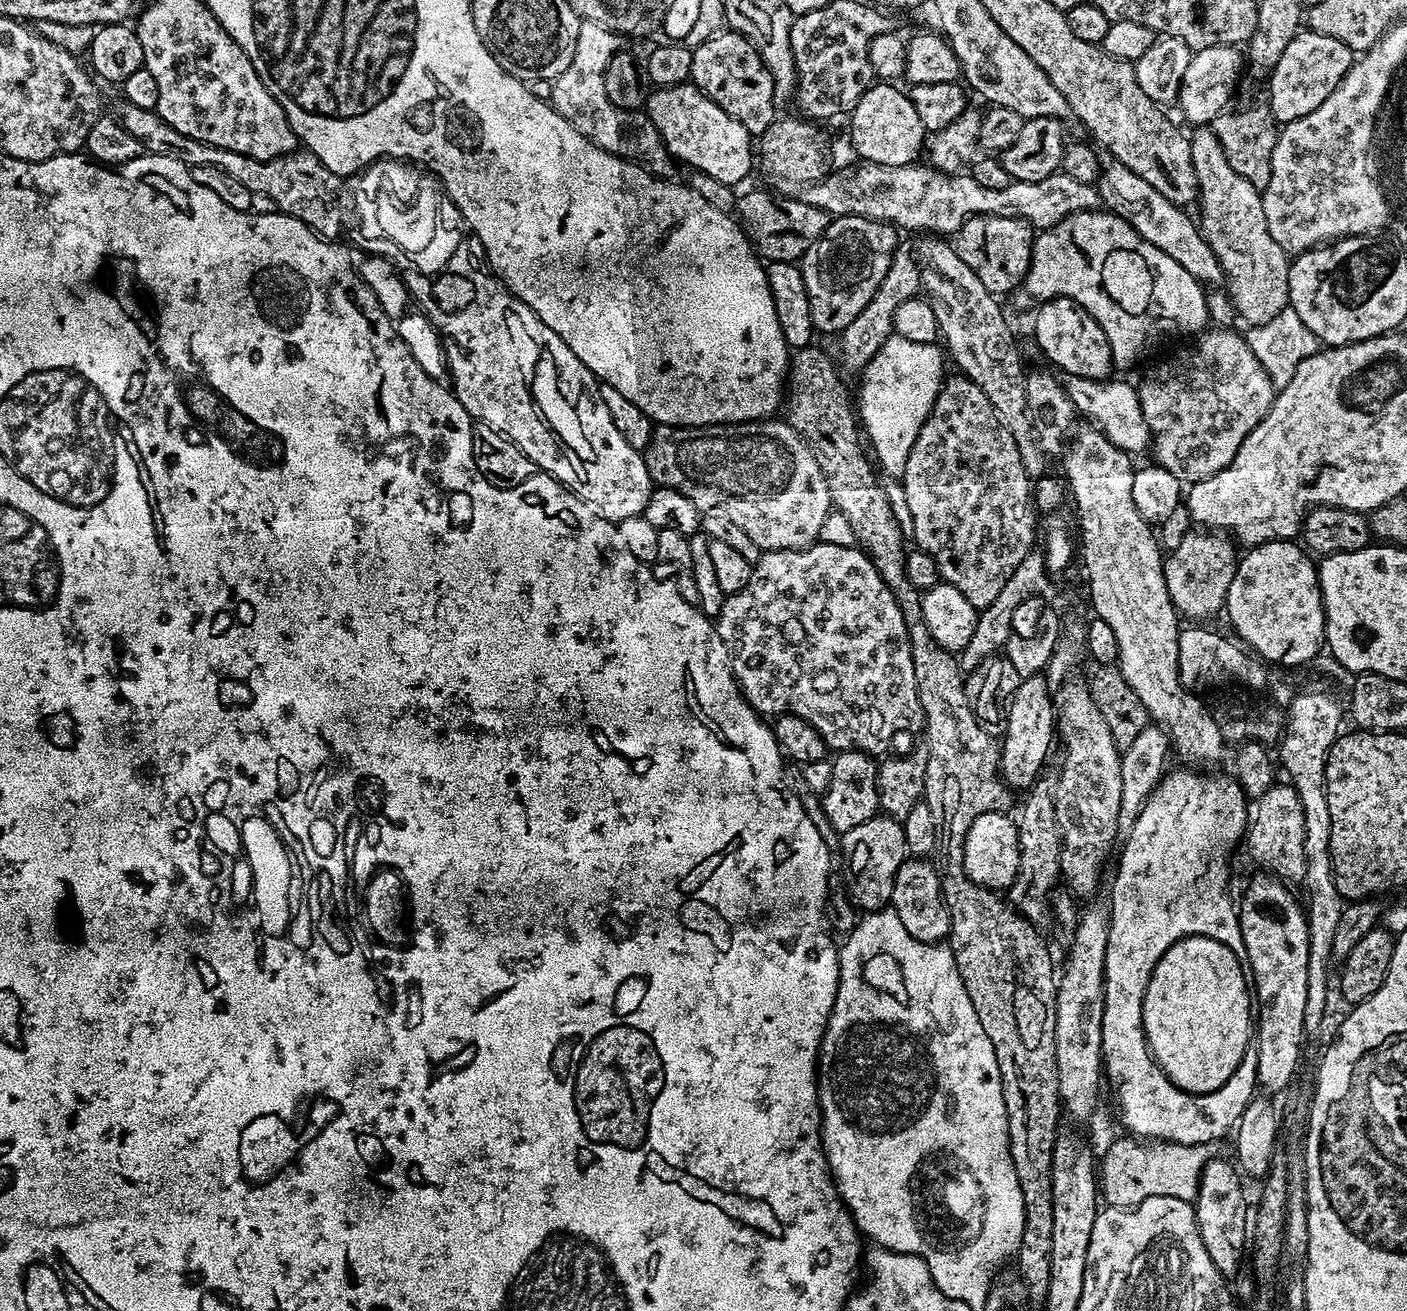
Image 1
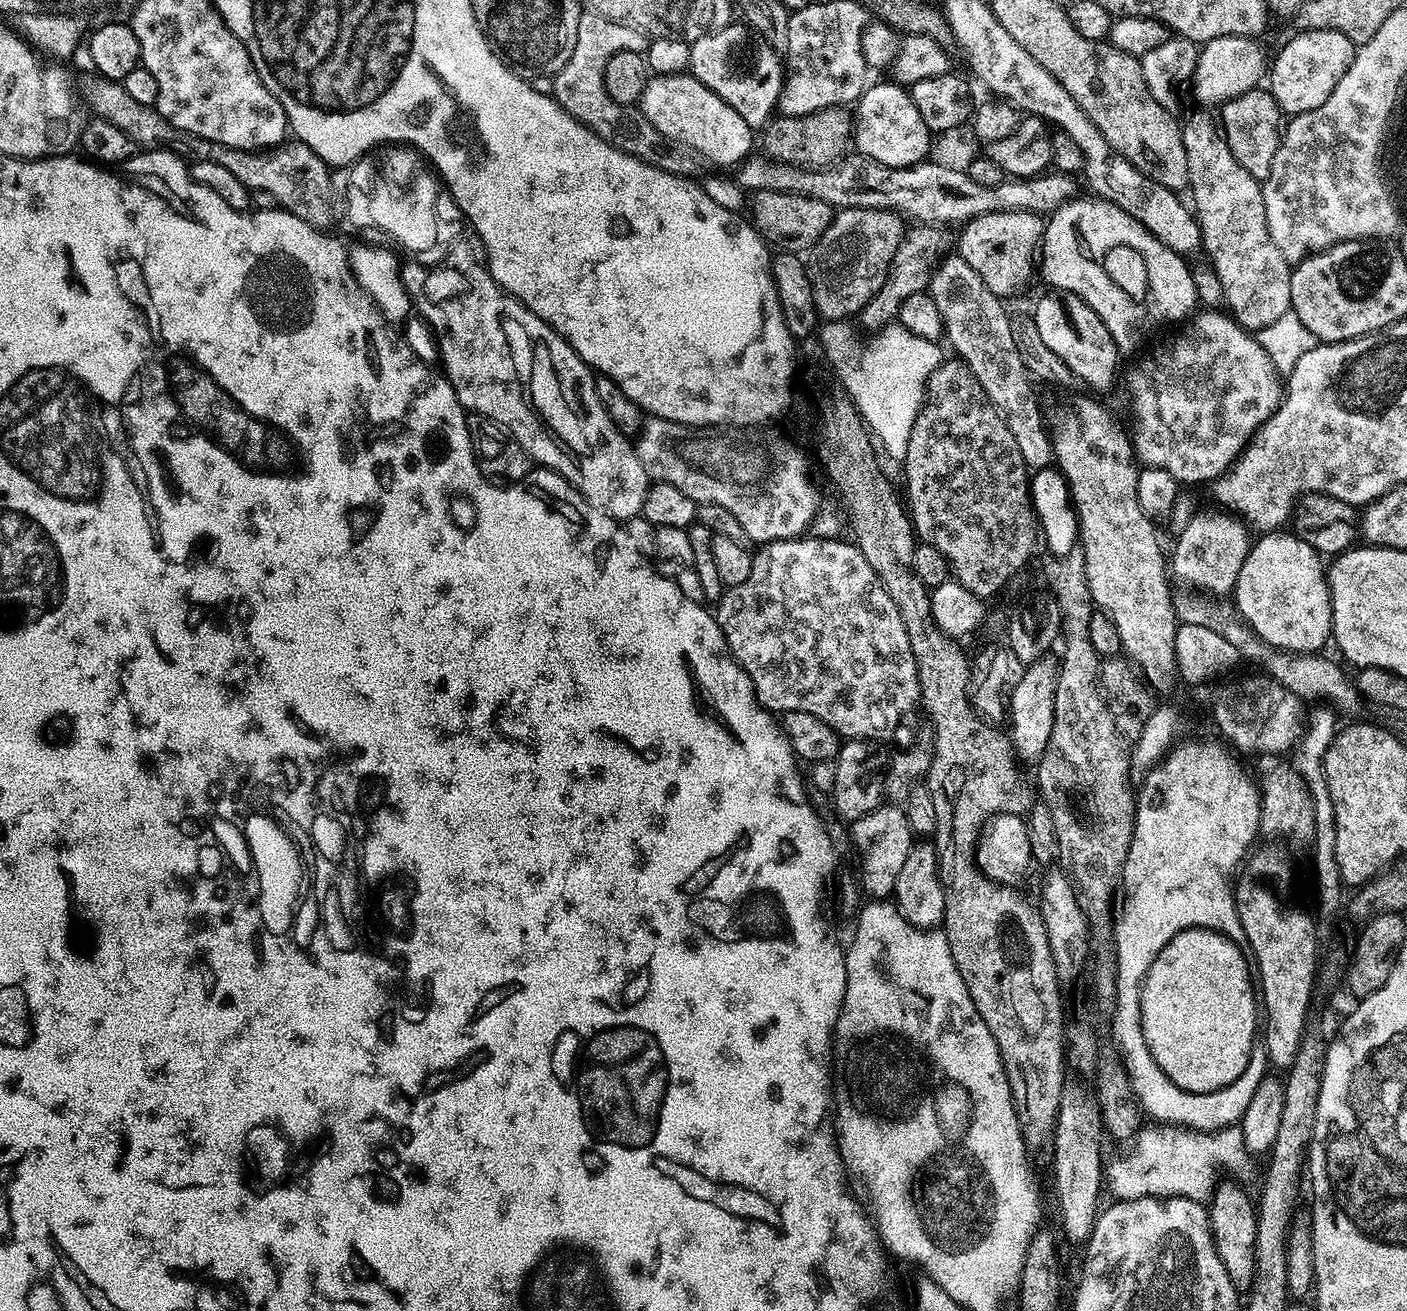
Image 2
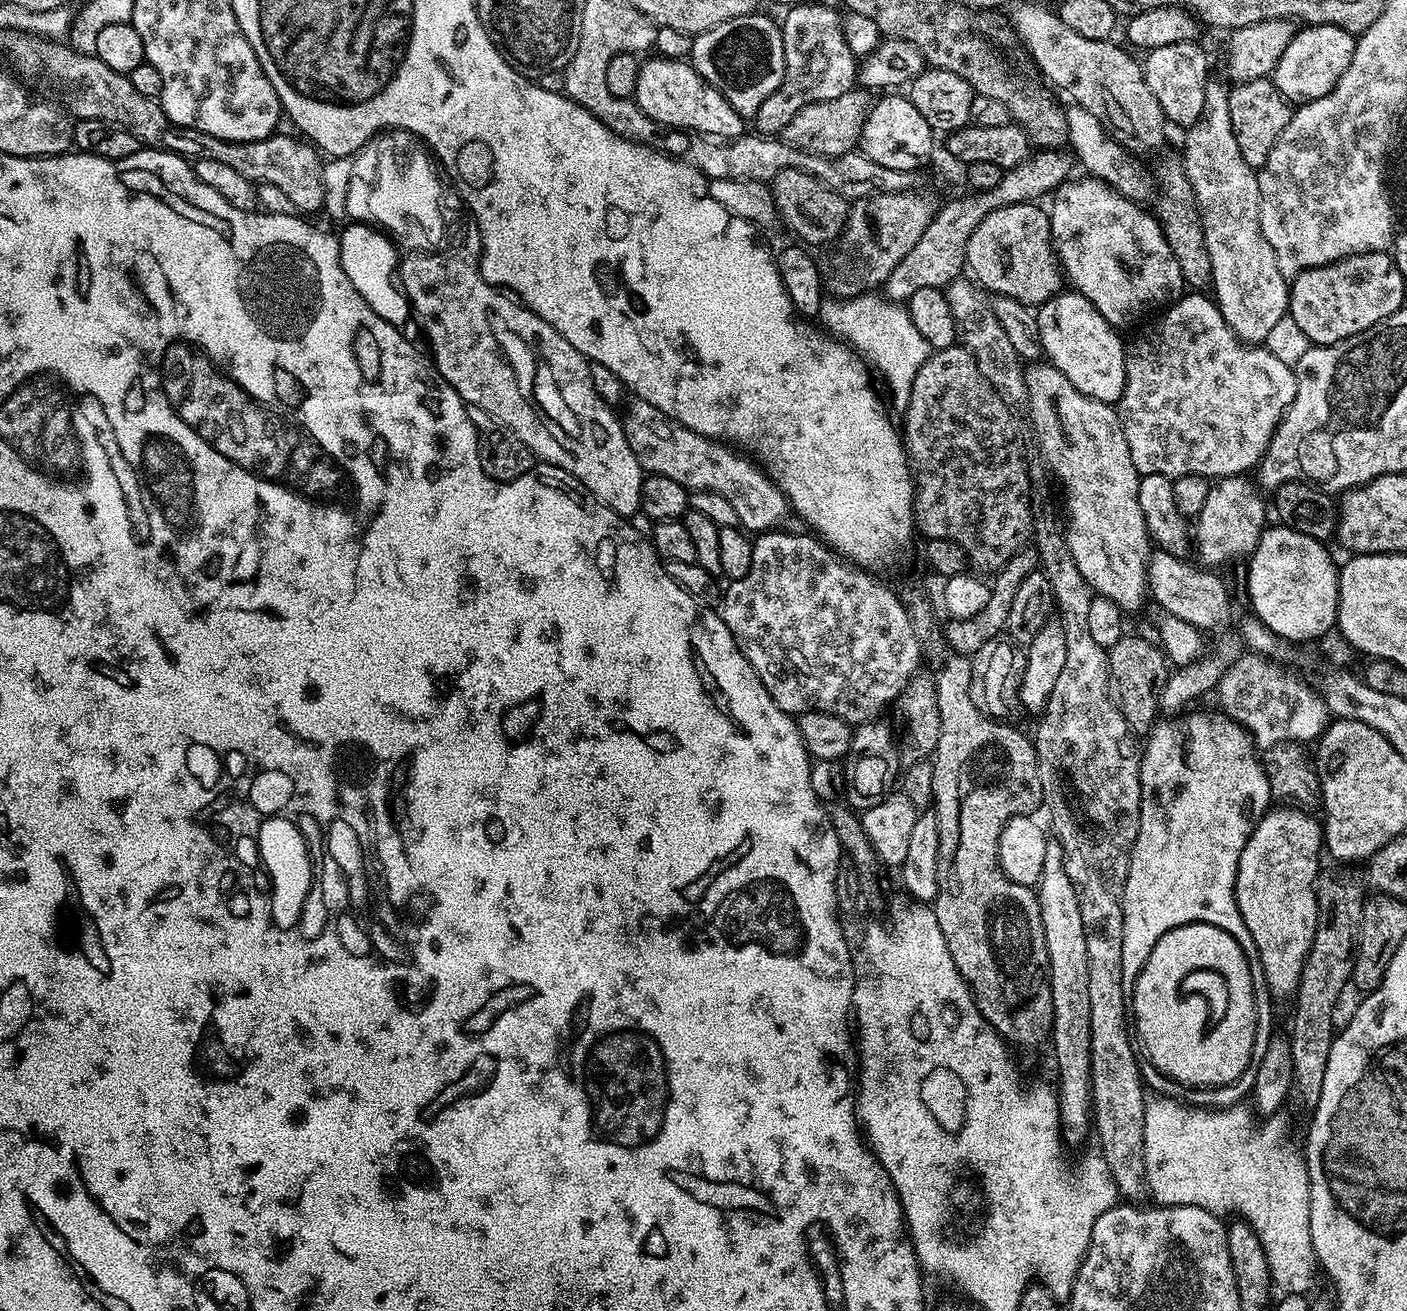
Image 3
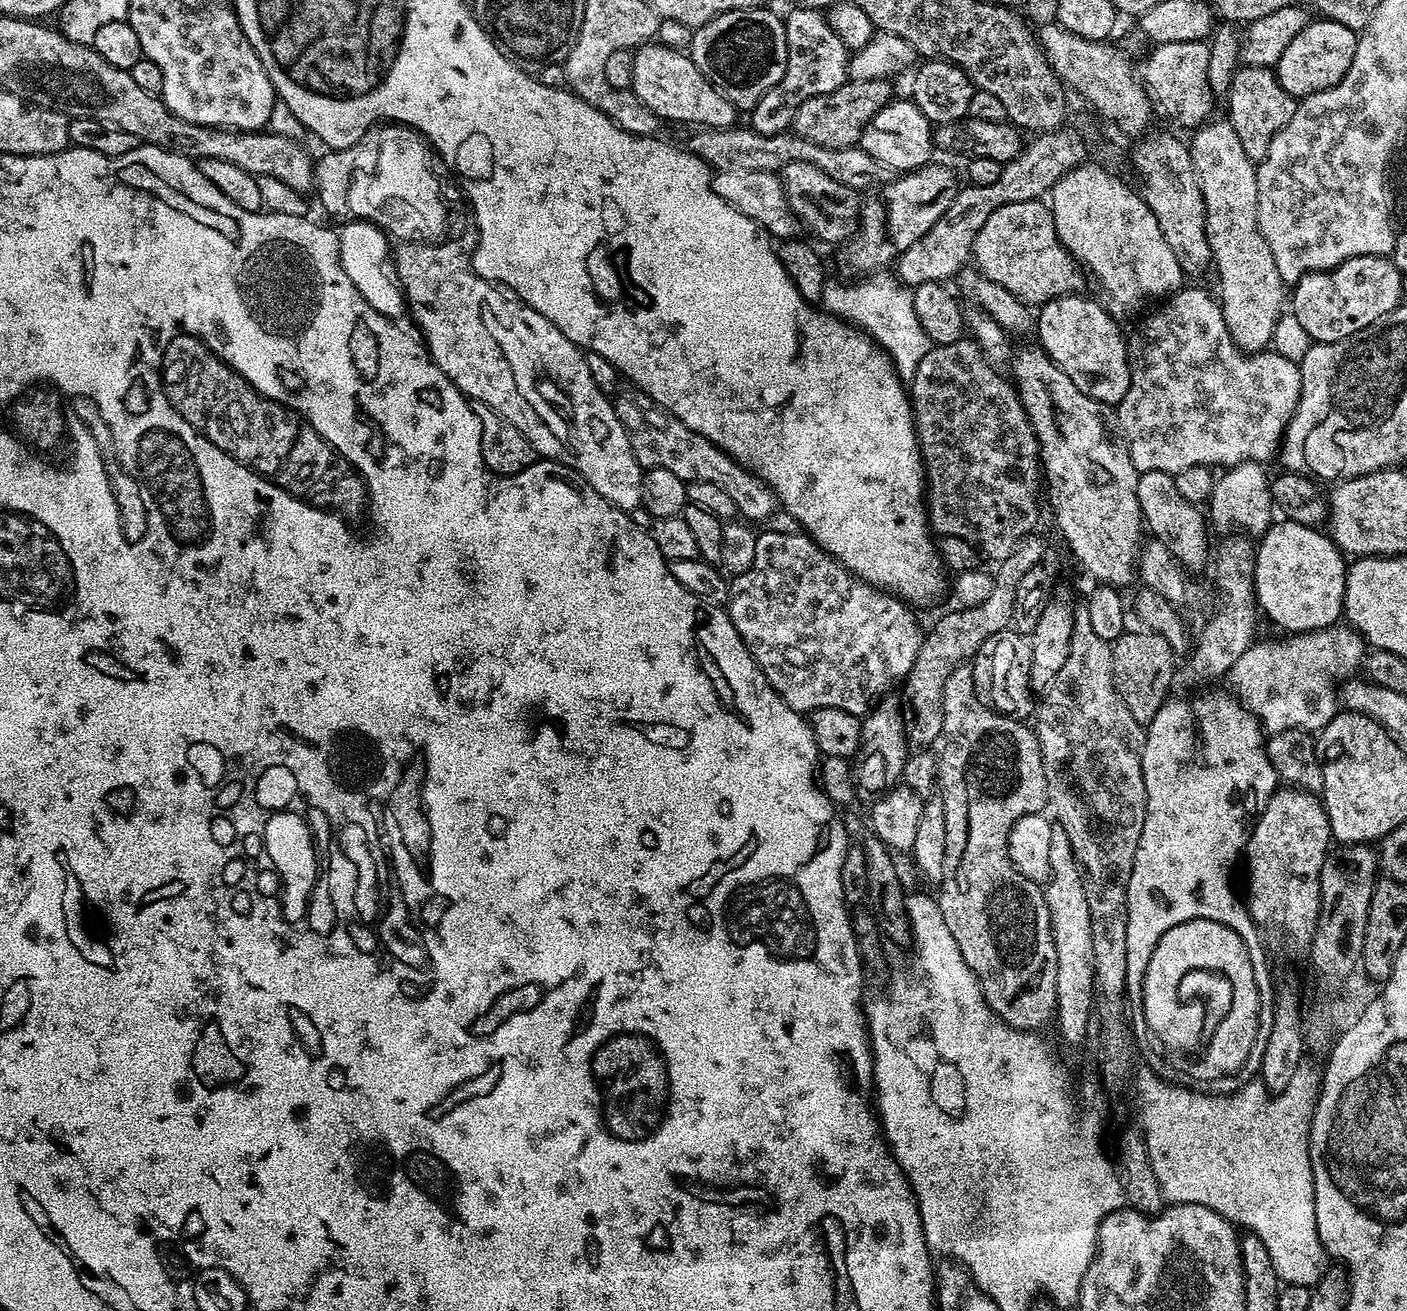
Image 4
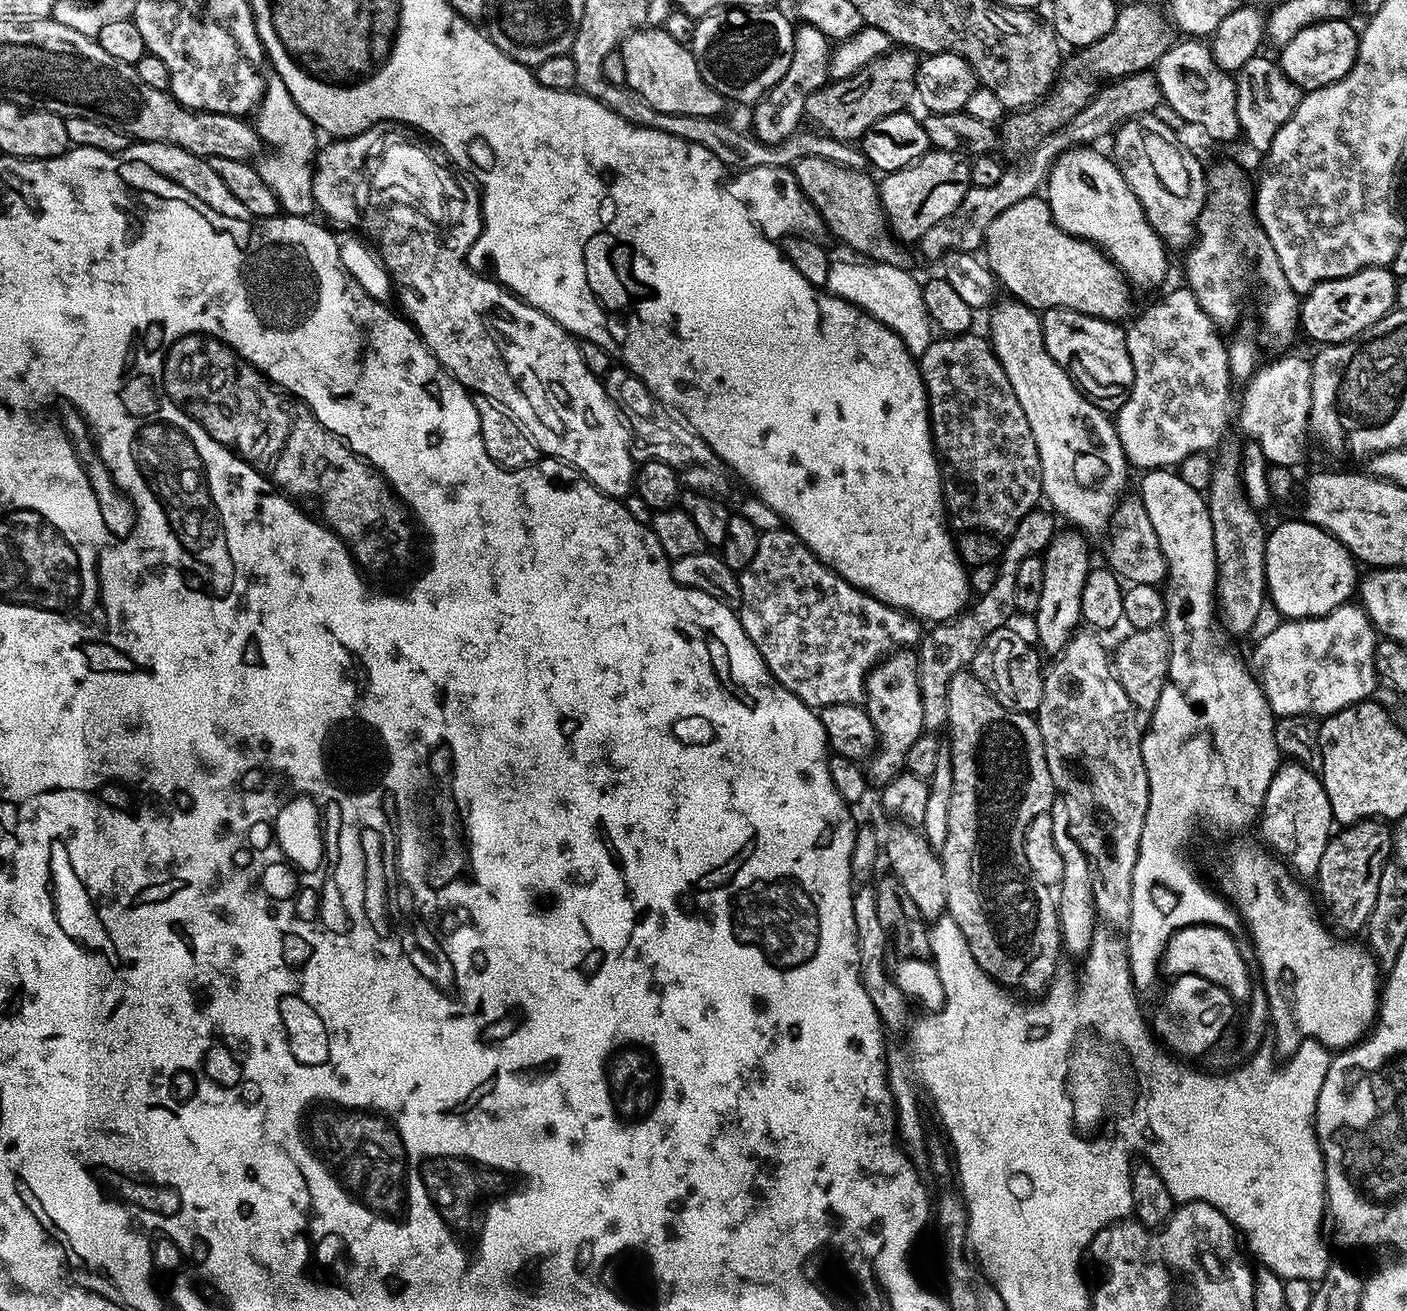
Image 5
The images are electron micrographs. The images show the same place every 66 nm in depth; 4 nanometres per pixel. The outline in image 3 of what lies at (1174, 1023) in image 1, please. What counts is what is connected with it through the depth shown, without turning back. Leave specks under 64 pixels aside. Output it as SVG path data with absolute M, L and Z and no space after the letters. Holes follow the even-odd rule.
M1201 920L1196 924L1183 924L1180 928L1166 930L1162 938L1150 950L1150 958L1142 966L1135 984L1130 988L1130 1016L1134 1021L1134 1032L1144 1043L1144 1052L1152 1059L1152 1064L1160 1072L1165 1072L1172 1080L1180 1084L1193 1084L1196 1090L1211 1090L1226 1084L1232 1084L1246 1070L1252 1060L1252 1051L1256 1041L1256 983L1253 981L1253 969L1250 966L1249 951L1241 943L1239 936L1233 935L1223 924ZM1220 976L1224 988L1228 991L1228 1001L1224 1004L1224 1013L1217 1024L1208 1028L1208 1019L1212 1016L1212 1004L1200 992L1187 996L1184 988L1196 978Z

